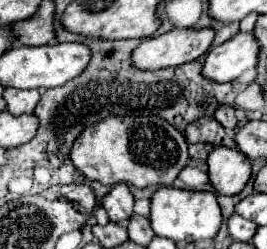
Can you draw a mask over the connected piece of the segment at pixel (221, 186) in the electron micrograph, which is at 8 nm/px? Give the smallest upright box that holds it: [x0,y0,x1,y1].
[209,146,251,194]

